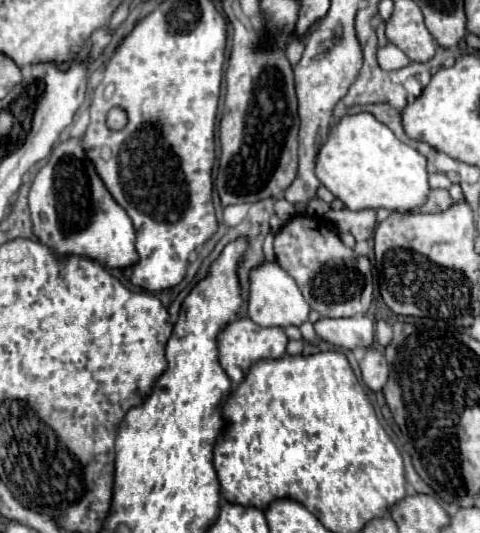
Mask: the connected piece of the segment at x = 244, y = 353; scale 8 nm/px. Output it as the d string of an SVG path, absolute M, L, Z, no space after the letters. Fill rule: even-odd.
M248 317L234 319L226 323L218 333L218 361L226 371L226 375L232 379L232 387L236 387L244 379L244 373L252 363L260 359L282 357L286 353L286 343L288 343L288 337L280 327L260 327Z

